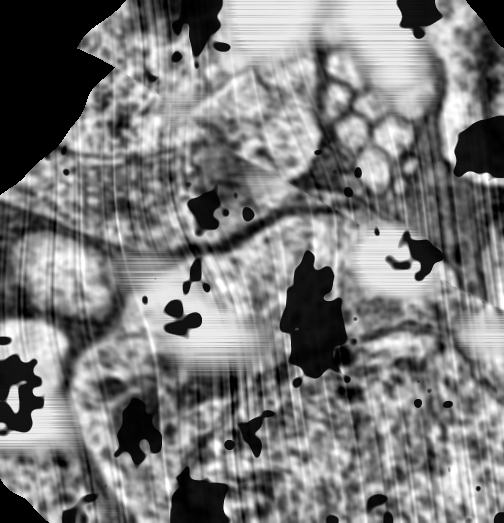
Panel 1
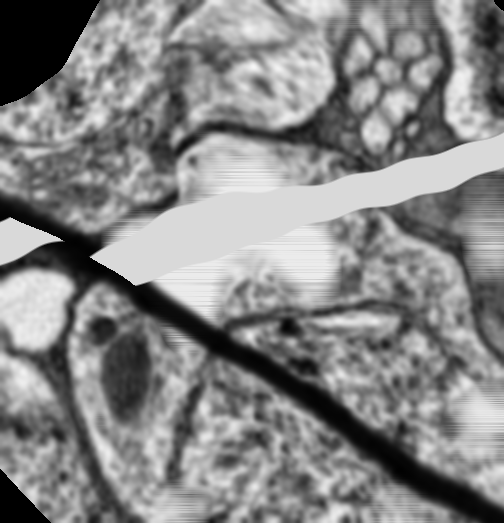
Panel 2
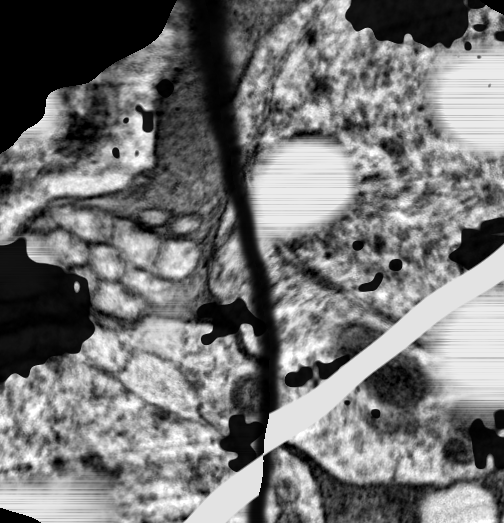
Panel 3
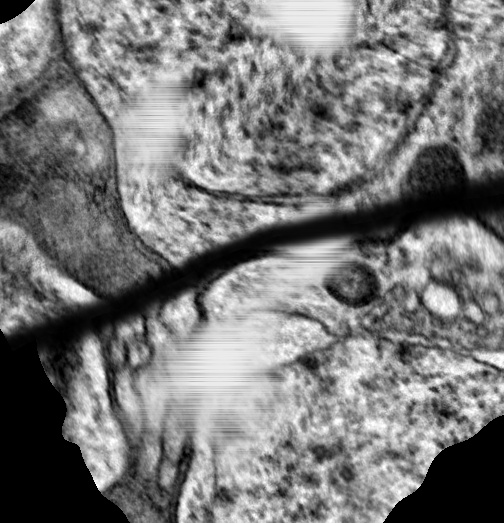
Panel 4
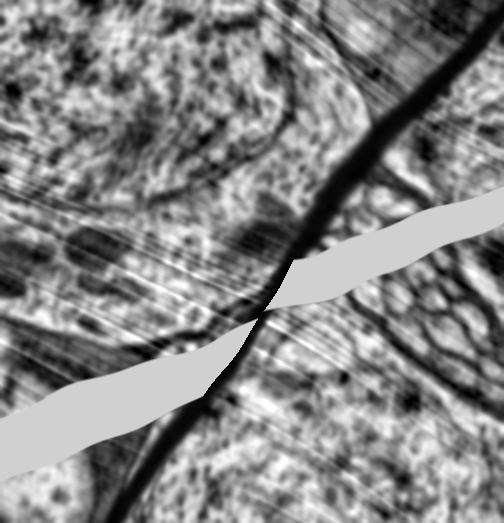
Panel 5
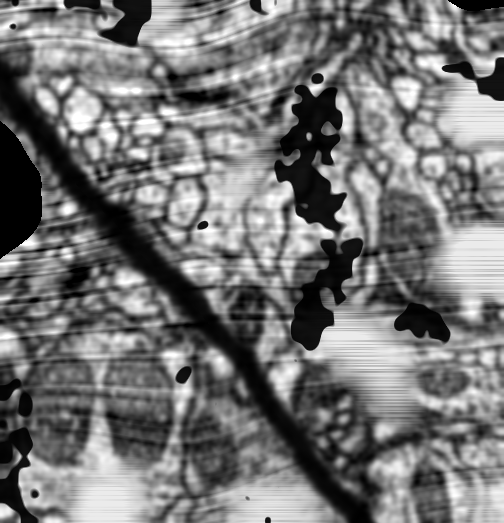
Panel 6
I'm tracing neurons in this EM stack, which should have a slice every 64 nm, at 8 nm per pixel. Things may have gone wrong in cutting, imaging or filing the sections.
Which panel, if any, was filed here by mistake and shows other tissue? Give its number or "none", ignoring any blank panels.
6

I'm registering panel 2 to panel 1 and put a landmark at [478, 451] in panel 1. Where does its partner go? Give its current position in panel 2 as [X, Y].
[449, 428]

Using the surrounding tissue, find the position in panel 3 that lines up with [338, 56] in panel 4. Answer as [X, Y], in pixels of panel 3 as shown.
[435, 246]

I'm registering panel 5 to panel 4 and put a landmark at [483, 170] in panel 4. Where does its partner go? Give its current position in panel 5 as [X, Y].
[54, 266]

